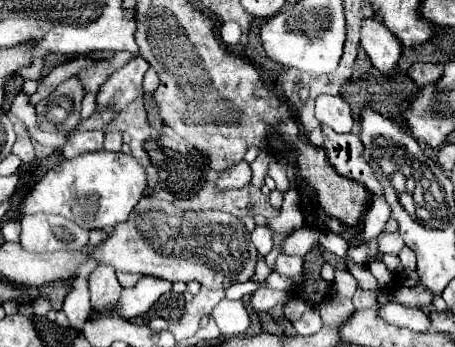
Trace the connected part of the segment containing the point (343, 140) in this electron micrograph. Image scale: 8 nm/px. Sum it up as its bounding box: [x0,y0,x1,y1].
[321,126,383,194]

